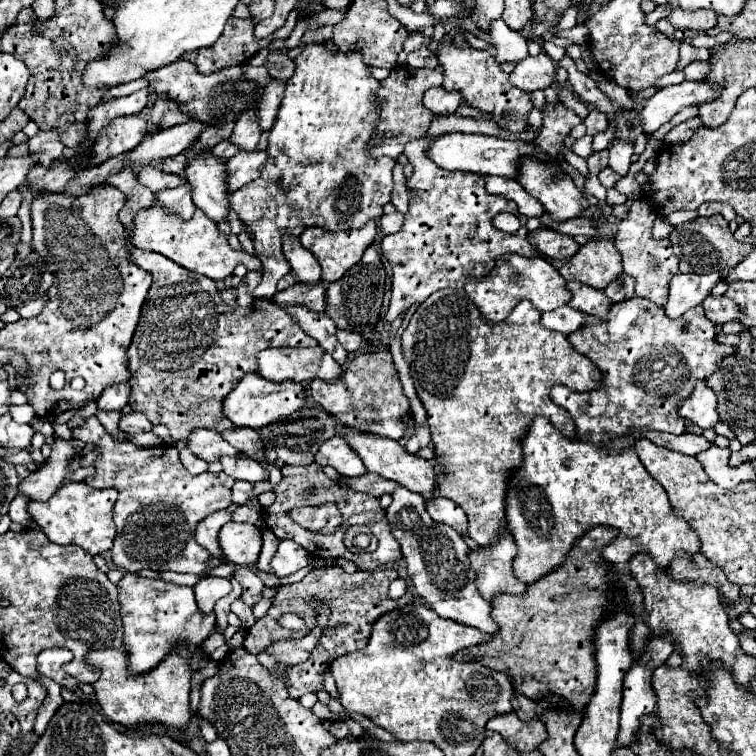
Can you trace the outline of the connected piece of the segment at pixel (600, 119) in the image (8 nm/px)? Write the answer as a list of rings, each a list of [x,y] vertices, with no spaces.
[[[593,109],[593,111],[583,119],[583,123],[585,123],[585,127],[587,127],[587,133],[589,133],[589,135],[595,135],[595,133],[607,129],[607,115],[603,115],[601,111]]]

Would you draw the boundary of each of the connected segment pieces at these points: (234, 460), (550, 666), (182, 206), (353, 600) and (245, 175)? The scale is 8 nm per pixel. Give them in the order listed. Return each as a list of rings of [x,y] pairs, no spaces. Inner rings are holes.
[[[221,457],[223,471],[233,479],[243,479],[249,483],[257,483],[269,477],[269,473],[253,459],[241,459],[241,457]]]
[[[597,525],[575,541],[571,553],[565,557],[565,563],[543,575],[543,579],[527,585],[525,593],[495,595],[491,601],[491,619],[499,625],[499,631],[491,635],[487,643],[455,653],[455,659],[479,659],[485,667],[505,671],[513,683],[513,689],[525,697],[541,699],[545,691],[551,691],[569,699],[575,709],[585,709],[595,689],[597,673],[591,635],[605,613],[609,583],[619,581],[625,585],[625,595],[631,609],[639,611],[639,591],[635,579],[631,579],[631,575],[613,575],[607,571],[607,563],[599,553],[599,549],[615,535],[615,529]]]
[[[187,181],[175,189],[159,191],[155,197],[163,207],[167,207],[171,213],[181,215],[183,219],[191,219],[195,209],[197,209],[191,201],[191,185]]]
[[[323,566],[310,571],[300,582],[281,586],[273,597],[273,603],[269,608],[265,617],[257,619],[255,625],[251,629],[247,629],[243,647],[257,655],[261,653],[267,645],[271,645],[279,635],[281,635],[281,625],[277,623],[279,616],[286,613],[294,613],[300,616],[300,603],[309,600],[325,601],[330,610],[329,625],[325,627],[321,641],[317,643],[317,647],[311,651],[311,657],[301,663],[297,667],[297,683],[287,685],[289,697],[299,699],[301,695],[309,693],[309,691],[319,691],[323,689],[323,669],[339,655],[345,655],[349,651],[357,651],[363,649],[367,645],[367,639],[371,635],[371,623],[375,621],[375,617],[393,611],[397,607],[403,607],[407,603],[413,601],[413,595],[407,591],[401,599],[389,599],[387,591],[389,591],[389,583],[397,579],[397,571],[395,569],[379,569],[379,571],[357,571],[353,575],[345,573],[341,567]]]
[[[239,151],[235,157],[229,159],[229,191],[243,187],[245,183],[259,177],[263,165],[267,161],[267,151]]]

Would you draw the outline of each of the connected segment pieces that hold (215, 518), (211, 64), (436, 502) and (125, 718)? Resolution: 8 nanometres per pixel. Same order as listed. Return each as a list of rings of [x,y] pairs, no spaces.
[[[221,509],[221,511],[213,511],[211,515],[207,515],[203,521],[199,521],[197,529],[195,529],[195,541],[205,547],[213,557],[219,557],[219,543],[217,543],[217,533],[219,529],[231,521],[231,511],[229,509]]]
[[[229,17],[223,35],[213,43],[213,47],[197,49],[185,53],[183,57],[191,61],[199,73],[211,75],[227,67],[247,63],[247,59],[253,57],[259,49],[261,43],[253,37],[253,21]]]
[[[435,491],[435,497],[425,503],[425,509],[433,521],[447,523],[461,535],[467,533],[467,517],[465,517],[463,509],[459,505],[455,505],[453,501],[441,497],[439,491]]]
[[[97,649],[85,655],[87,665],[101,671],[99,679],[93,683],[95,697],[103,713],[121,725],[137,723],[165,723],[173,727],[185,727],[189,723],[189,689],[191,689],[191,667],[187,657],[179,653],[169,653],[157,667],[145,673],[131,673],[127,667],[127,653],[123,649]]]

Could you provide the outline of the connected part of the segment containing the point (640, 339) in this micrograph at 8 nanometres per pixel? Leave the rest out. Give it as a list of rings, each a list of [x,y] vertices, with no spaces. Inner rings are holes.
[[[635,295],[623,303],[613,303],[607,321],[587,317],[581,329],[567,335],[571,345],[581,355],[589,357],[603,373],[601,387],[579,393],[567,389],[565,385],[553,385],[551,399],[569,411],[577,429],[577,437],[587,443],[607,441],[611,437],[625,435],[629,429],[651,429],[651,431],[667,431],[681,435],[685,433],[685,419],[677,415],[675,403],[685,399],[697,381],[703,381],[709,375],[713,375],[717,363],[733,353],[729,345],[721,345],[715,341],[713,327],[715,325],[705,317],[701,305],[689,309],[679,319],[669,319],[665,317],[661,307],[657,307],[653,301],[647,301],[645,297]]]

